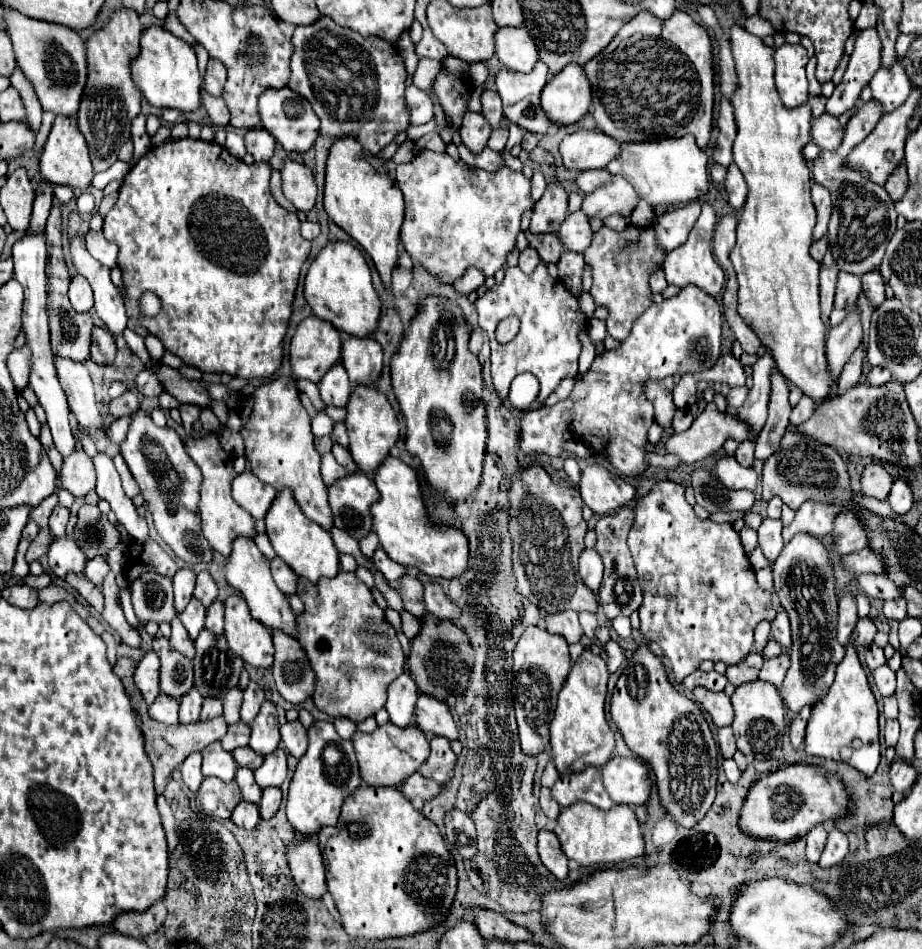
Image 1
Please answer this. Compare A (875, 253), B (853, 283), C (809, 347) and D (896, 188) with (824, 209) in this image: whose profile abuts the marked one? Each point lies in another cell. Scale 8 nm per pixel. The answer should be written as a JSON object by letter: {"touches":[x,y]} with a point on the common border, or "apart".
{"A":{"touches":[831,203]},"B":"apart","C":{"touches":[815,211]},"D":"apart"}

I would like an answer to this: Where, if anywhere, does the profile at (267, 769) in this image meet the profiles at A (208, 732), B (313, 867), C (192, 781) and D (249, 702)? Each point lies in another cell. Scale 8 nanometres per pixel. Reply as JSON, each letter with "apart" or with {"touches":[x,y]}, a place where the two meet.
{"A":"apart","B":"apart","C":"apart","D":"apart"}

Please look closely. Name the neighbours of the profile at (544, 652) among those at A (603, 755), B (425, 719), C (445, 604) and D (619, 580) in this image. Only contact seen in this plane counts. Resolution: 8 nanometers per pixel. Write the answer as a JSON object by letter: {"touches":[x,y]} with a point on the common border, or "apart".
{"A":{"touches":[556,703]},"B":"apart","C":"apart","D":"apart"}

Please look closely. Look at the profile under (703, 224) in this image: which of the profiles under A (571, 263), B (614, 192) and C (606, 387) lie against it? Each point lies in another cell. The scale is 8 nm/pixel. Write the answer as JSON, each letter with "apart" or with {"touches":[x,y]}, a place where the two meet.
{"A":"apart","B":"apart","C":{"touches":[698,288]}}

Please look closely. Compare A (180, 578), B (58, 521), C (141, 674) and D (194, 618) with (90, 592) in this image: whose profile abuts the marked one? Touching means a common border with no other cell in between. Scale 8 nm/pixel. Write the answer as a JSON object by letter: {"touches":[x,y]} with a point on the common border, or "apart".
{"A":"apart","B":"apart","C":"apart","D":"apart"}

